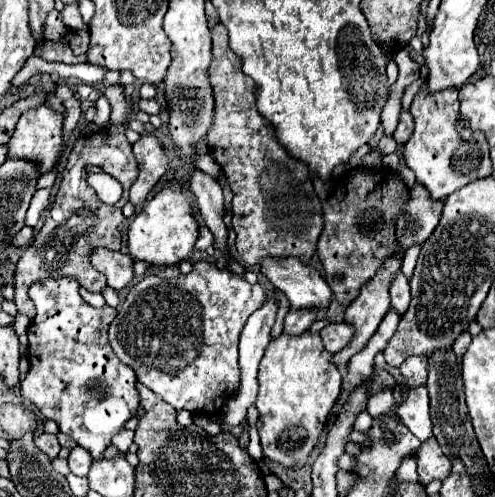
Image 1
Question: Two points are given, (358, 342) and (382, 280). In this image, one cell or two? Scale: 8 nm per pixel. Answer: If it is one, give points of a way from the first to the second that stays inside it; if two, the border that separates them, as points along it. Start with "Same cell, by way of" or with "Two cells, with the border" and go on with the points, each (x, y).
Same cell, by way of (363, 338)

